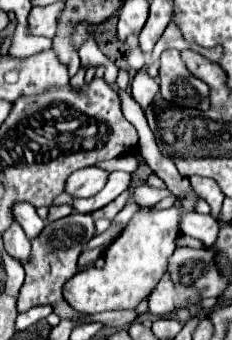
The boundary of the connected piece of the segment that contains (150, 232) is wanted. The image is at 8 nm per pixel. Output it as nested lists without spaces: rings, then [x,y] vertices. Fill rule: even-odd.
[[[140,206],[119,238],[113,240],[113,274],[101,268],[89,266],[77,272],[63,286],[65,300],[79,312],[99,314],[112,310],[135,310],[143,298],[149,296],[153,286],[167,272],[167,260],[175,250],[175,238],[179,236],[179,210],[175,206],[167,210],[155,210],[153,206]]]

